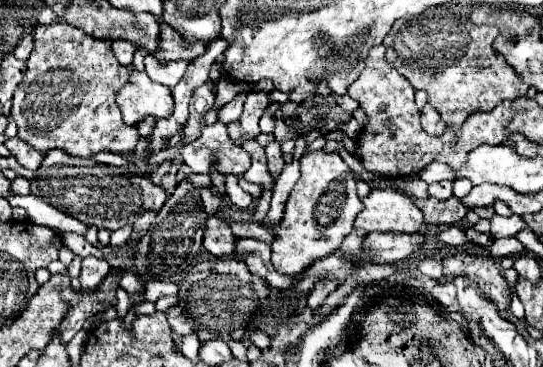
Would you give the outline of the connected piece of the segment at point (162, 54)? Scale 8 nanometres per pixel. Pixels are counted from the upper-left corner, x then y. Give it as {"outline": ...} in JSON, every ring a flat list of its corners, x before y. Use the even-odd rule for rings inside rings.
{"outline":[[161,20,161,44,159,50,153,54,159,60,195,60,197,56,201,56,205,52,205,44,203,42,185,42,181,38,181,34,177,34,177,30,169,28,163,20]]}

